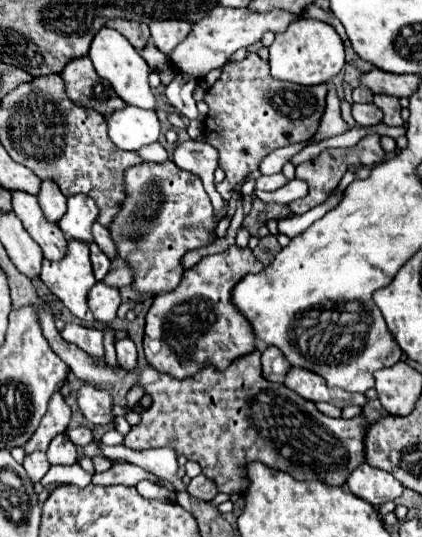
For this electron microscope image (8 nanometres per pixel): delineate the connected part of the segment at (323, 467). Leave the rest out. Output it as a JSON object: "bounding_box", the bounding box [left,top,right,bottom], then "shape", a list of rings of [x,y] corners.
{"bounding_box":[125,350,369,496],"shape":[[[255,350],[235,360],[225,372],[217,372],[213,366],[205,366],[195,378],[175,380],[167,374],[147,366],[139,374],[139,384],[151,394],[153,404],[141,414],[141,422],[125,436],[125,446],[133,450],[147,450],[159,446],[171,446],[177,454],[187,456],[203,468],[203,474],[213,478],[219,492],[243,496],[249,486],[245,466],[251,462],[263,462],[269,468],[291,474],[295,480],[321,480],[329,486],[343,486],[349,474],[365,462],[365,432],[369,422],[363,414],[343,420],[323,416],[313,402],[301,398],[285,384],[267,382],[261,374],[261,352]]]}

